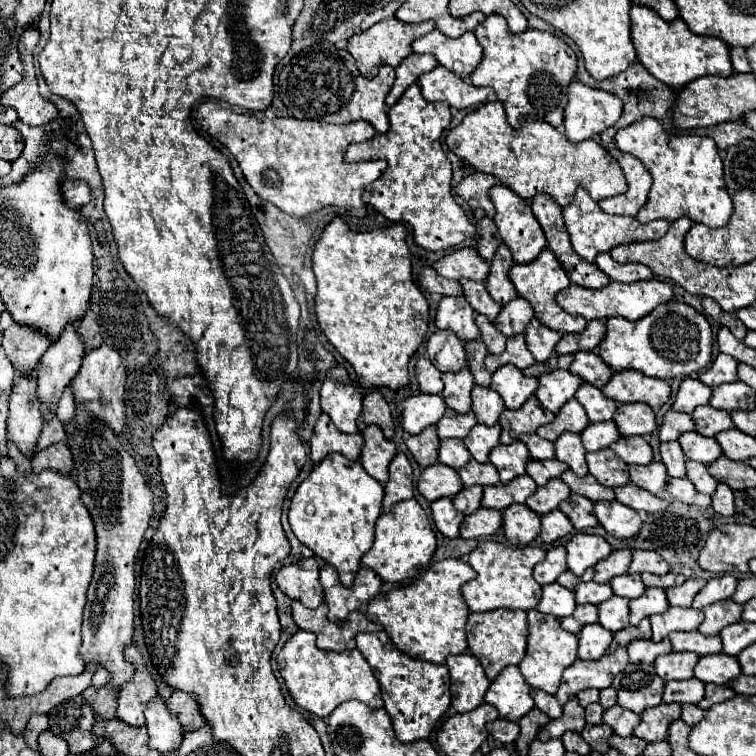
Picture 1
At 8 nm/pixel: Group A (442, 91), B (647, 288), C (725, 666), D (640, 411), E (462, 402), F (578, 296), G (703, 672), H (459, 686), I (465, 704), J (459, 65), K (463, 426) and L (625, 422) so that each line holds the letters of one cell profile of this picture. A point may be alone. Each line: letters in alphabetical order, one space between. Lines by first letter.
A
B F
C G
D L
E
H I
J
K

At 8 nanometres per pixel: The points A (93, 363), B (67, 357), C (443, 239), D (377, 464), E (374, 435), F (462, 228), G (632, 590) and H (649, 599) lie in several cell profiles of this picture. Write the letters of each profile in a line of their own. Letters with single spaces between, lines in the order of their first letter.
A
B
C F
D E
G
H

